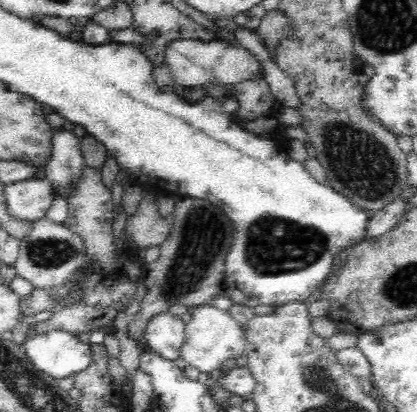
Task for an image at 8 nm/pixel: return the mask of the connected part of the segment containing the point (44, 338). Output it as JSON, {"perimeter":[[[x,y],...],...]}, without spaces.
{"perimeter":[[[40,328],[28,335],[21,348],[36,371],[57,382],[86,370],[92,360],[89,344],[60,330]]]}

